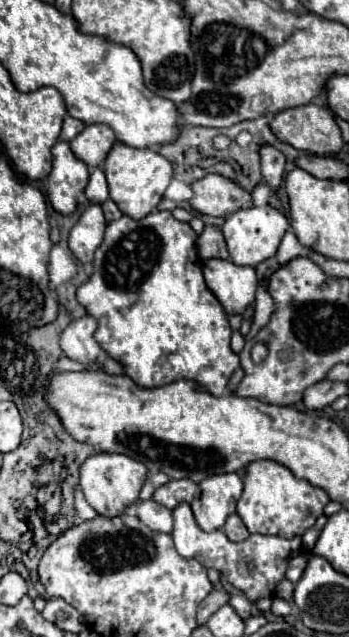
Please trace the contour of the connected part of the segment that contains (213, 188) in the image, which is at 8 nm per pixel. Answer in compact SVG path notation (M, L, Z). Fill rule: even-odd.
M215 173L205 175L203 179L193 181L191 189L193 189L193 197L189 205L203 215L225 217L229 213L253 205L251 195L223 175L215 175Z

